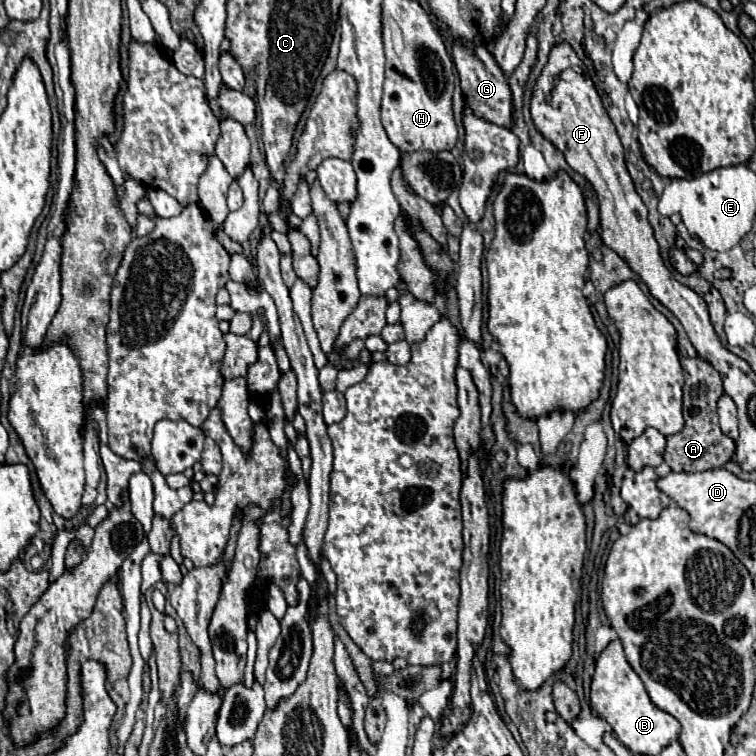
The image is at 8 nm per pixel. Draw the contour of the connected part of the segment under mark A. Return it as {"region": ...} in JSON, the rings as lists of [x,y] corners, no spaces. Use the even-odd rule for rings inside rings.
{"region":[[[680,357],[682,367],[684,367],[684,429],[678,435],[670,435],[664,451],[664,461],[672,467],[672,471],[680,473],[698,473],[698,471],[708,471],[708,469],[718,469],[726,461],[734,457],[734,447],[736,443],[722,435],[720,425],[718,425],[718,415],[716,415],[716,403],[722,397],[722,379],[714,367],[704,361],[704,359],[690,359],[690,357]]]}

